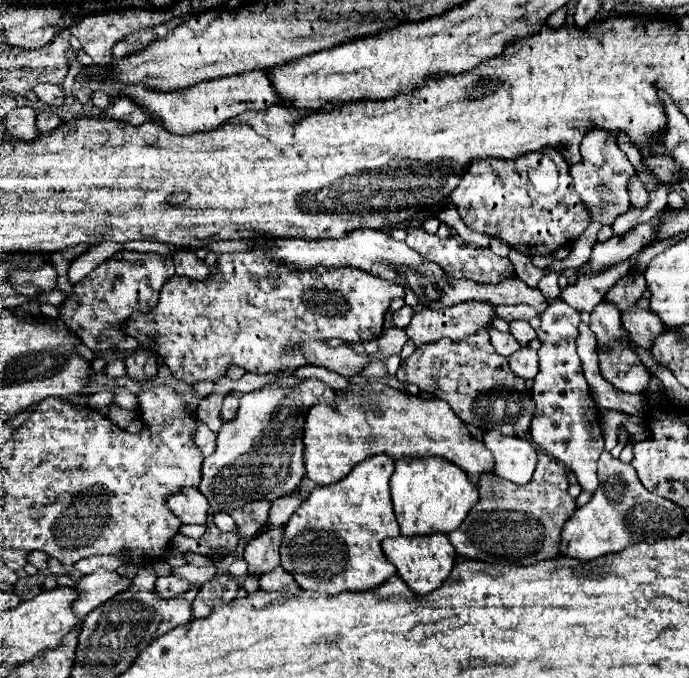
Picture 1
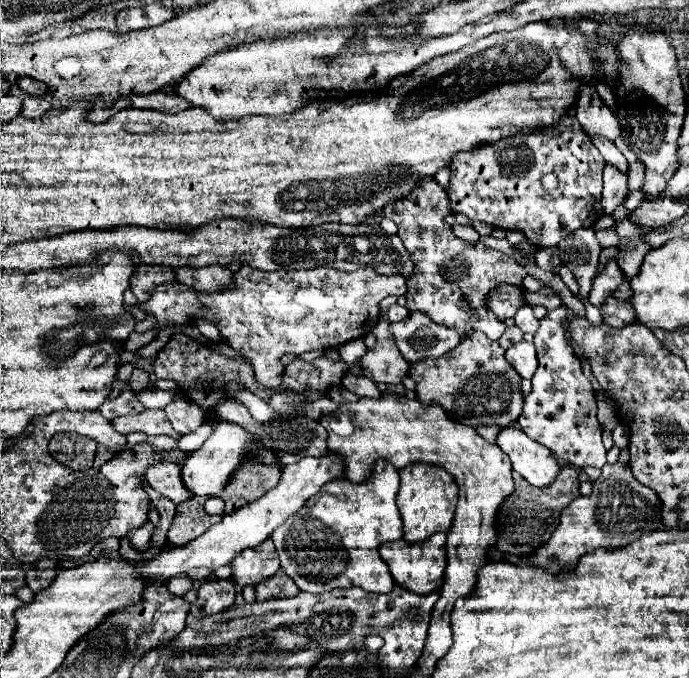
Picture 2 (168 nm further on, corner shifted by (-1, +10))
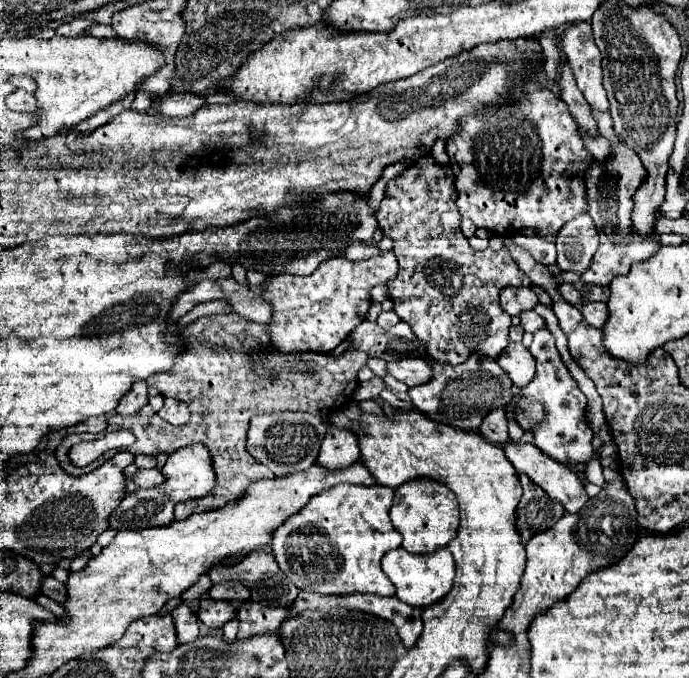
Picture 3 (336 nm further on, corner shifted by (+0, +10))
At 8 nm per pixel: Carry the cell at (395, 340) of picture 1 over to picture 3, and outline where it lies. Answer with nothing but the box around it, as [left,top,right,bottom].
[385,353,430,388]

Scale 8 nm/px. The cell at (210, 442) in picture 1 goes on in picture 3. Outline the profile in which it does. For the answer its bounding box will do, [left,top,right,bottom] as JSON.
[158,398,190,426]

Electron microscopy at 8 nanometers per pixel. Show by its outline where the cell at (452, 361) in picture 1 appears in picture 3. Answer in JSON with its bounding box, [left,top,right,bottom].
[408,352,514,430]

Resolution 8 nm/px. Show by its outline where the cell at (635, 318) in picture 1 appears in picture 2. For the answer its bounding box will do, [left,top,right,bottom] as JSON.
[601,298,635,328]

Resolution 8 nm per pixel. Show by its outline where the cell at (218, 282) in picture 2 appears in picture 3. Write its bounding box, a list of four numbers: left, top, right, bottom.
[216,276,270,324]

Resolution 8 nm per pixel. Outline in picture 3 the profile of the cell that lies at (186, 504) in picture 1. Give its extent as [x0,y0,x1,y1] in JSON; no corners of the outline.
[132,466,166,488]

